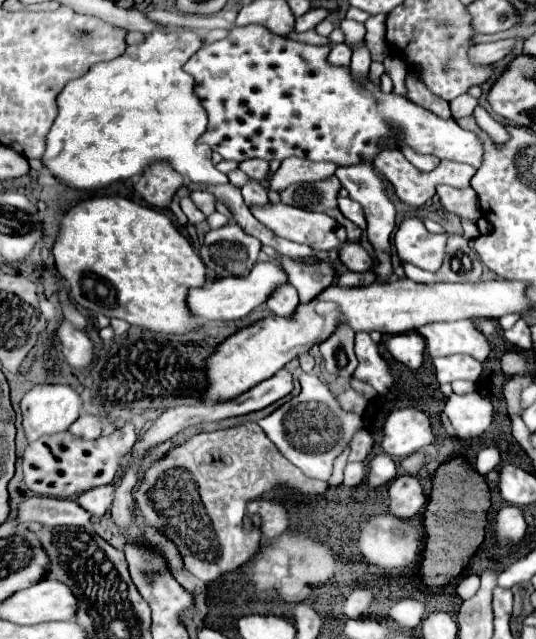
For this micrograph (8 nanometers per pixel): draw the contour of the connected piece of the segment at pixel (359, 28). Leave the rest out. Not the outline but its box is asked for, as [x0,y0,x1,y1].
[340,19,364,47]

